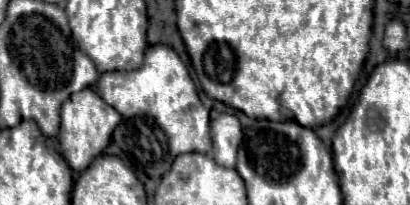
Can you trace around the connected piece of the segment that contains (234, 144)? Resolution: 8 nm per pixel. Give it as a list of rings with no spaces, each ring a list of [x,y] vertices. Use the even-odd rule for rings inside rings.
[[[222,113],[218,119],[210,125],[212,135],[212,157],[222,167],[234,167],[236,165],[236,151],[242,143],[242,127],[236,115]]]

